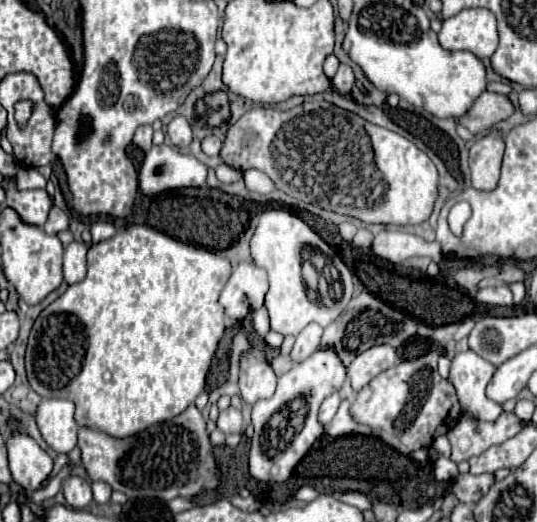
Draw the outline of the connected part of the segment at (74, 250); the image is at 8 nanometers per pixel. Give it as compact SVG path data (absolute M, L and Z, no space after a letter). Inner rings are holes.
M72 242L64 250L64 280L68 284L76 284L86 278L86 244L84 242Z

